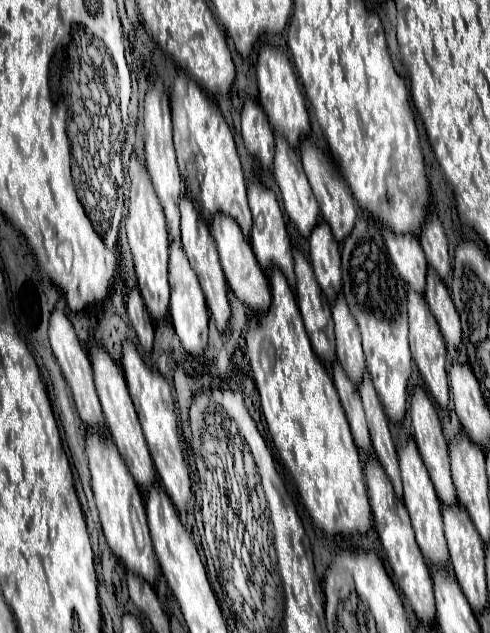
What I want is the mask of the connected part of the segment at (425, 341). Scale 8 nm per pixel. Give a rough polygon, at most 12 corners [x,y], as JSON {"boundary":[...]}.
{"boundary":[[408,291],[410,351],[446,409],[446,345],[424,297]]}

